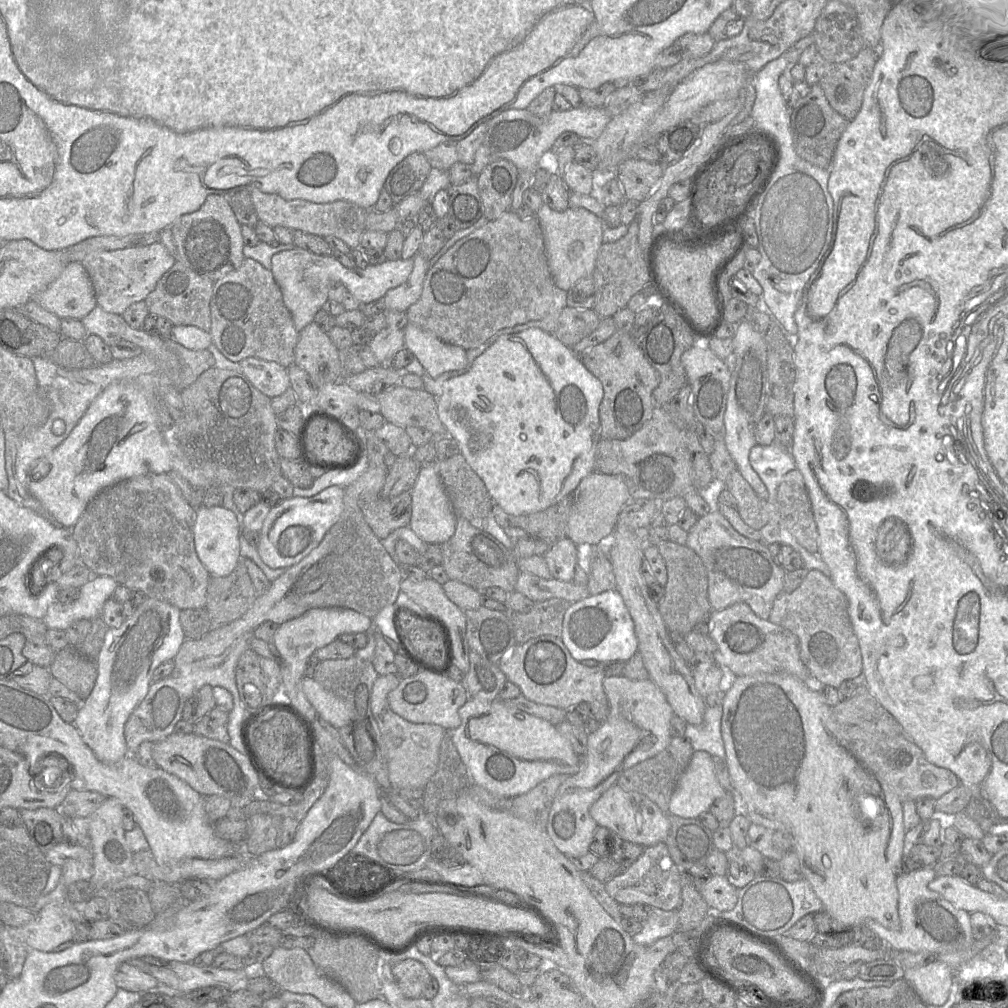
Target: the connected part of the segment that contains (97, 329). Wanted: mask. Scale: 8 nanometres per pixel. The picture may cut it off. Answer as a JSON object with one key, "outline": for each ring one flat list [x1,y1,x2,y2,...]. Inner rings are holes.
{"outline":[[96,305,94,309,80,321,88,334,95,334,108,346,112,346,117,344,120,340,125,340,119,336,121,318,121,315,107,313]]}

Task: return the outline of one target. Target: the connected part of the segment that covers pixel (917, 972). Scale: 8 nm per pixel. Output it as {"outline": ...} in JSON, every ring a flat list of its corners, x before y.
{"outline":[[934,958,926,965,904,971,903,979,926,1005,942,1005,955,986,955,970]]}

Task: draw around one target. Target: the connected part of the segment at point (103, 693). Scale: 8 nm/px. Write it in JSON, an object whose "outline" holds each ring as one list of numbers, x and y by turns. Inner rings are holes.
{"outline":[[147,597,120,627,107,629,102,647,94,659,97,668,95,685,79,706,73,722,100,762,112,764,128,755,124,734,128,718,146,696,155,669,163,662,174,661,186,640,179,614,178,607]]}

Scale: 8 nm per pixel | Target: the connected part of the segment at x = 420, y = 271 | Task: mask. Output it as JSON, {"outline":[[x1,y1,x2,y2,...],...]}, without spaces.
{"outline":[[416,254,412,259,413,269,408,279,386,292,384,310,407,311,420,298,424,279,431,264,420,254]]}

